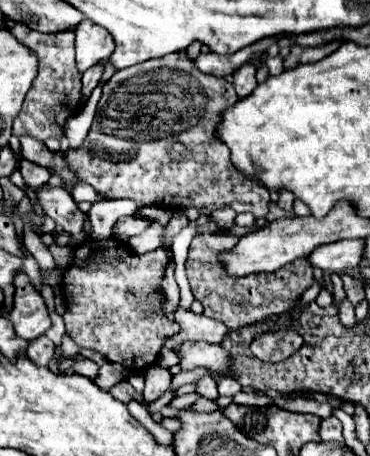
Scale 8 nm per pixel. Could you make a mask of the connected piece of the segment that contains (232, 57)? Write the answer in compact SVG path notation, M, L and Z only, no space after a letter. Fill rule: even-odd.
M266 37L266 39L260 39L256 43L252 43L250 47L244 47L236 53L230 53L230 55L216 55L212 51L208 53L200 53L196 59L194 59L194 65L206 73L206 75L214 75L214 77L228 77L232 75L240 65L244 65L246 61L250 61L252 57L258 57L260 53L264 53L272 43L276 43L280 37Z

